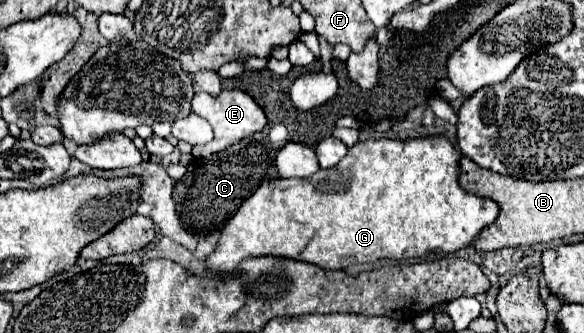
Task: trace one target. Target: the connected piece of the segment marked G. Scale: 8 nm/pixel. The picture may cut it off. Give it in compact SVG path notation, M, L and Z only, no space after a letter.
M426 136L426 138L408 138L408 140L390 140L390 138L380 138L380 140L372 140L370 142L356 142L352 148L348 148L348 154L344 156L344 160L340 160L340 164L336 164L330 170L318 170L314 176L310 178L276 178L276 180L268 180L264 182L234 214L234 218L224 226L222 234L220 234L220 242L218 248L208 256L206 266L210 270L216 272L234 272L238 268L238 264L244 258L250 256L284 256L284 258L296 258L296 260L304 260L304 262L312 262L318 264L322 268L334 270L334 268L346 268L348 264L356 264L356 262L374 262L378 258L392 258L392 260L406 260L406 258L420 258L426 256L430 252L442 252L442 254L450 254L456 252L460 248L470 246L476 236L482 232L482 228L486 228L488 224L492 224L498 214L500 208L494 200L490 198L480 198L474 194L468 194L466 190L460 188L458 184L458 176L460 176L460 160L462 154L456 146L450 144L450 140L446 136Z

